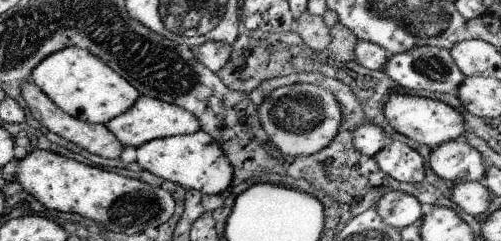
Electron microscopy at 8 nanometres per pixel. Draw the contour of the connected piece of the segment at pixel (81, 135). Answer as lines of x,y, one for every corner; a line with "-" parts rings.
32,80
25,82
20,89
33,118
38,120
45,128
48,128
49,131
58,134
69,142
74,142
81,148
85,148
91,154
97,154
97,156
103,156
103,158
120,158
121,150
125,146
104,124
84,121
80,117
66,113
48,96
48,93
44,92
44,89
37,86

